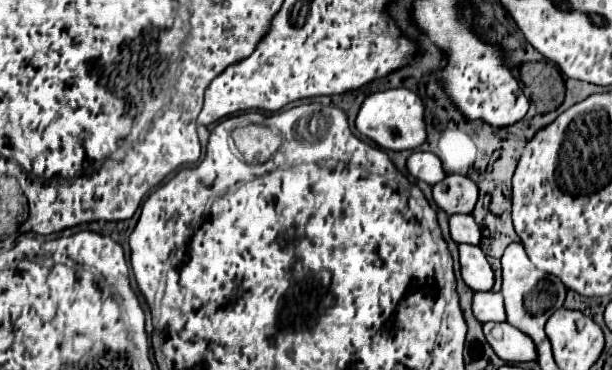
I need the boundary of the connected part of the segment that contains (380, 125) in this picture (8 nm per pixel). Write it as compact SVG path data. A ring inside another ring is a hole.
M389 89L381 93L369 95L355 121L357 129L361 135L369 137L383 149L391 151L405 151L405 149L415 149L427 139L427 123L425 123L425 107L419 99L417 93L409 89Z

